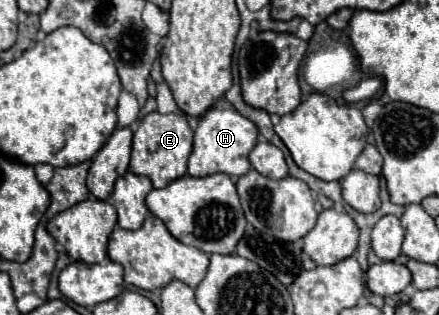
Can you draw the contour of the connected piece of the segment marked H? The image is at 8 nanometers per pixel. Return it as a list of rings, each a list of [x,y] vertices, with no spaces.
[[[212,107],[204,117],[198,119],[198,127],[194,131],[194,149],[188,159],[188,173],[192,177],[204,177],[212,173],[228,173],[228,175],[246,175],[252,169],[248,161],[248,153],[258,143],[258,127],[250,119],[242,117],[236,109],[218,109]]]

